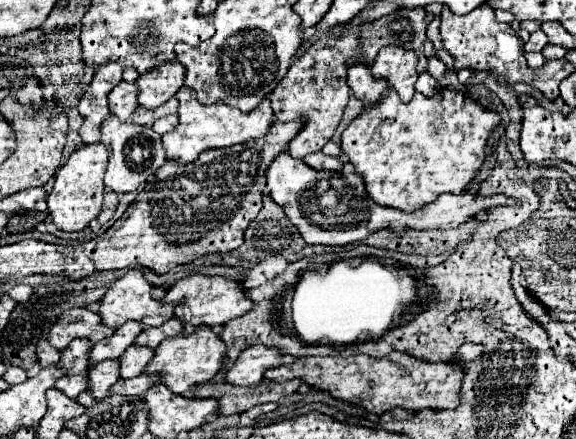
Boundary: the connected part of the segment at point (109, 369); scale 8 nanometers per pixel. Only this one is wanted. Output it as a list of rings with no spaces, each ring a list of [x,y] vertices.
[[[104,360],[100,364],[90,366],[90,384],[94,398],[104,400],[110,394],[112,384],[120,378],[120,362],[118,360]]]

